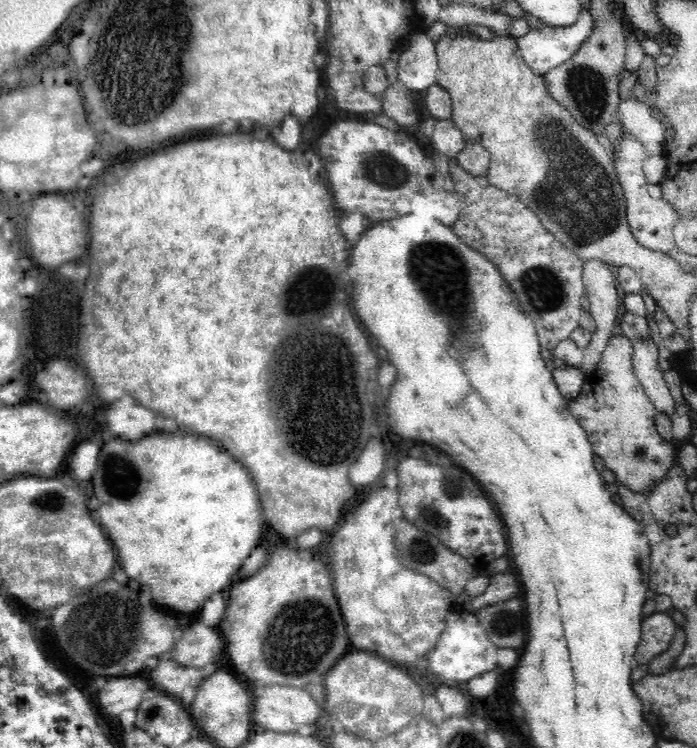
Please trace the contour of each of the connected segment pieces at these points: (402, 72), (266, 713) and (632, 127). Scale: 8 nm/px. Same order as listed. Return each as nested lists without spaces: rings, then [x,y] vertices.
[[[414,32],[410,46],[400,50],[398,82],[408,90],[428,90],[438,78],[436,42],[424,32]]]
[[[268,686],[266,692],[254,700],[252,720],[258,730],[274,732],[298,732],[302,724],[314,724],[320,716],[320,706],[308,694],[296,686]]]
[[[636,96],[622,100],[618,106],[622,134],[632,136],[634,140],[642,142],[650,156],[664,156],[666,152],[666,138],[662,124],[652,116],[650,108],[636,100]]]

